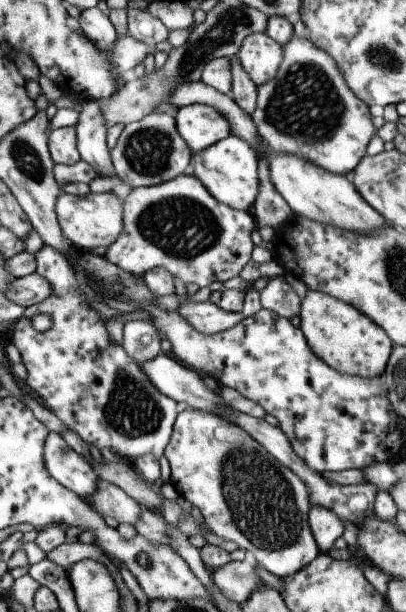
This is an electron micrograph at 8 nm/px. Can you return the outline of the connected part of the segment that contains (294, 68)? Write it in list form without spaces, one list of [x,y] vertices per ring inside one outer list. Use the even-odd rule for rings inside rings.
[[[294,36],[288,45],[283,45],[283,49],[284,61],[278,75],[257,87],[258,109],[251,116],[260,136],[265,139],[270,153],[300,155],[326,171],[351,178],[353,171],[367,155],[370,142],[379,134],[370,114],[370,106],[356,97],[334,57],[320,49],[309,37]]]

